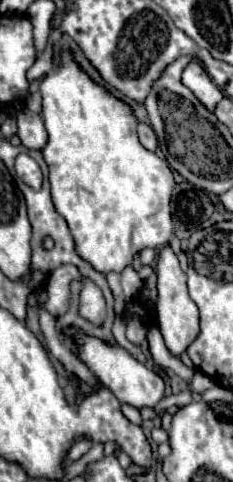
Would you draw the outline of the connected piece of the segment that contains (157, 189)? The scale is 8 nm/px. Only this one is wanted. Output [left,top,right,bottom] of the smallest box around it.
[39,51,173,273]

